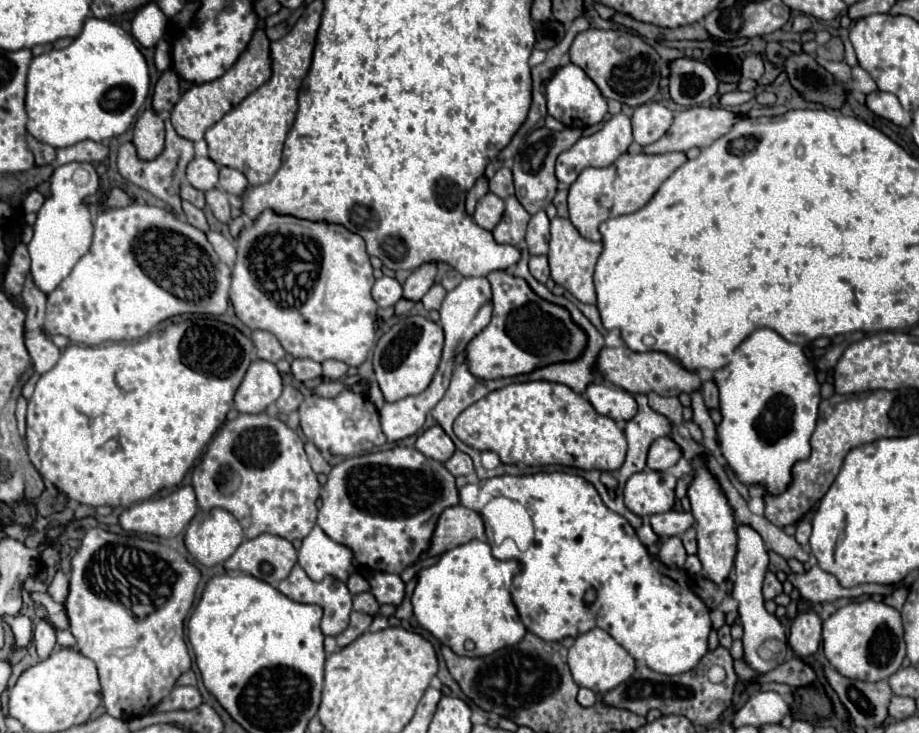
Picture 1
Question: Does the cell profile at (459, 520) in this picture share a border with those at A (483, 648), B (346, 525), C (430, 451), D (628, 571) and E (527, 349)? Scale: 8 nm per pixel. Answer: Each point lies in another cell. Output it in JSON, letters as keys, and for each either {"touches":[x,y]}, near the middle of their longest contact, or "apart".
{"A":{"touches":[464,544]},"B":{"touches":[435,528]},"C":"apart","D":{"touches":[482,516]},"E":"apart"}

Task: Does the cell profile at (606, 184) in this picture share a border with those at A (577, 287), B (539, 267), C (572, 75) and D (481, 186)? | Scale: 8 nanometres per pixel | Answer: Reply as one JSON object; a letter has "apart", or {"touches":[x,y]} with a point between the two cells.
{"A":{"touches":[581,234]},"B":"apart","C":"apart","D":"apart"}

